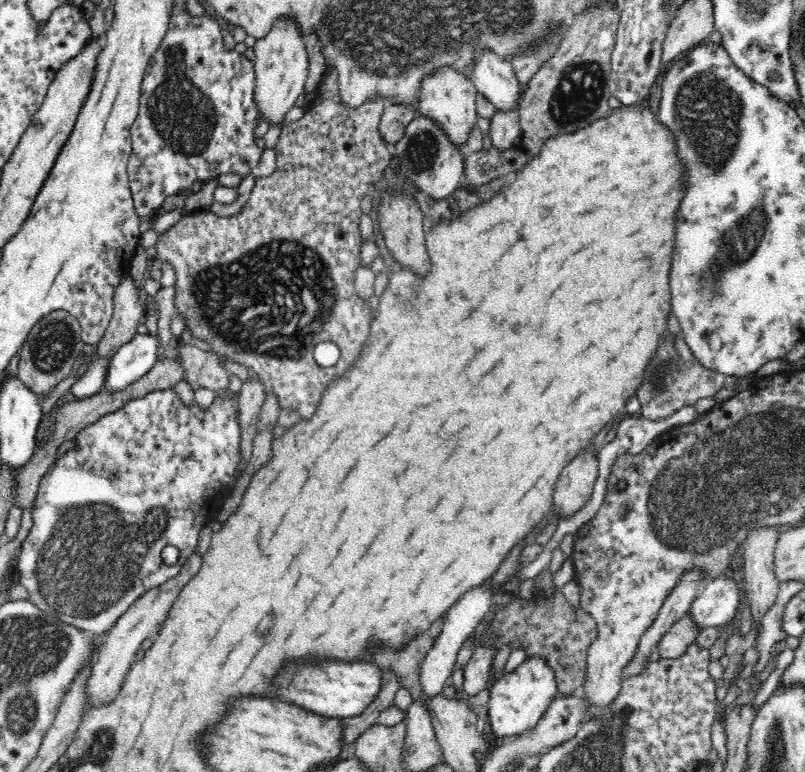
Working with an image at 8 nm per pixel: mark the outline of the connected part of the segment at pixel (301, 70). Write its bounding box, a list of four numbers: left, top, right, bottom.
[253,17,308,127]

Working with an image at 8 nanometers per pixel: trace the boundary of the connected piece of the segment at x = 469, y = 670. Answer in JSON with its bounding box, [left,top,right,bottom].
[463,645,494,696]

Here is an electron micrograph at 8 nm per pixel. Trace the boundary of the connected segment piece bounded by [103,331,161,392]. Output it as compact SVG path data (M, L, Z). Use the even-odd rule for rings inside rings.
M147 331L138 332L110 359L106 375L107 392L120 392L139 380L161 358L157 356L160 340Z

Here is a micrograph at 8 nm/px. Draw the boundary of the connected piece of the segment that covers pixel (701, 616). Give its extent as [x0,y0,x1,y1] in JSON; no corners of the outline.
[689,573,740,631]

